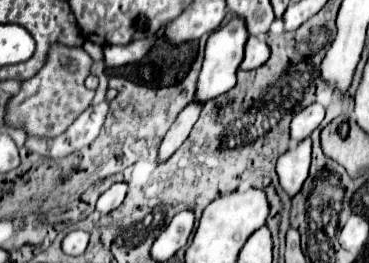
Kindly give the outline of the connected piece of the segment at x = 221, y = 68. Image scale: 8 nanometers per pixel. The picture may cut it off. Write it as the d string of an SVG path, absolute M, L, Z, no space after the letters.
M234 16L228 24L220 26L216 32L210 34L208 42L206 42L206 58L204 58L204 66L200 72L200 80L198 80L198 92L196 98L202 102L212 100L214 96L220 96L224 92L228 92L230 88L234 88L236 84L236 70L244 58L244 44L248 40L248 30L246 30L246 22L238 16Z

